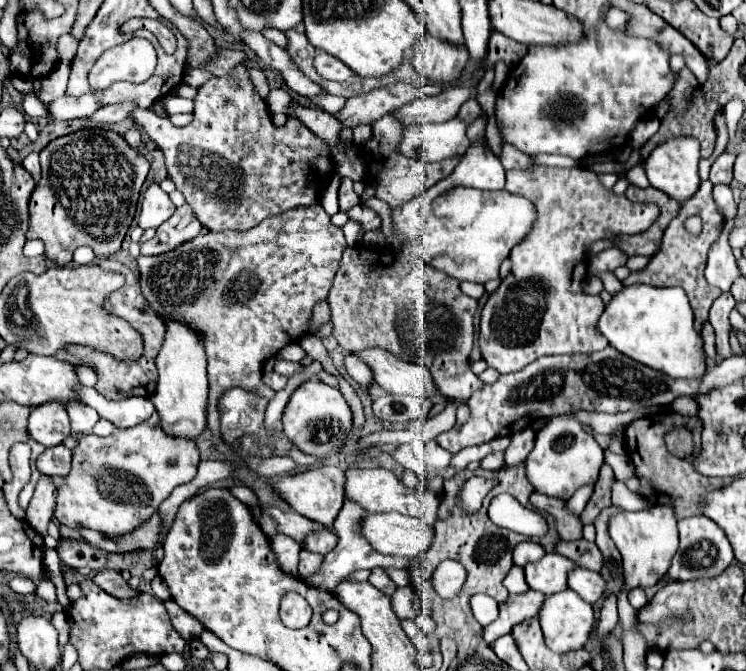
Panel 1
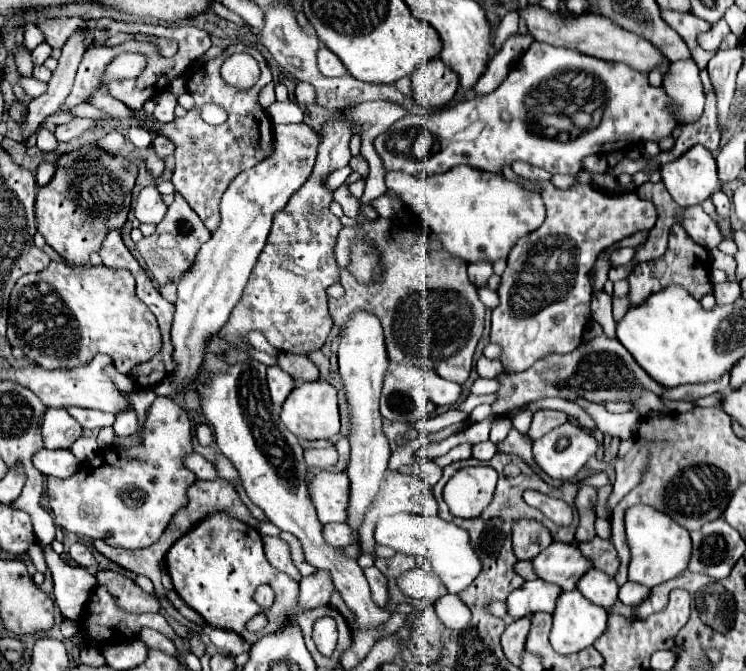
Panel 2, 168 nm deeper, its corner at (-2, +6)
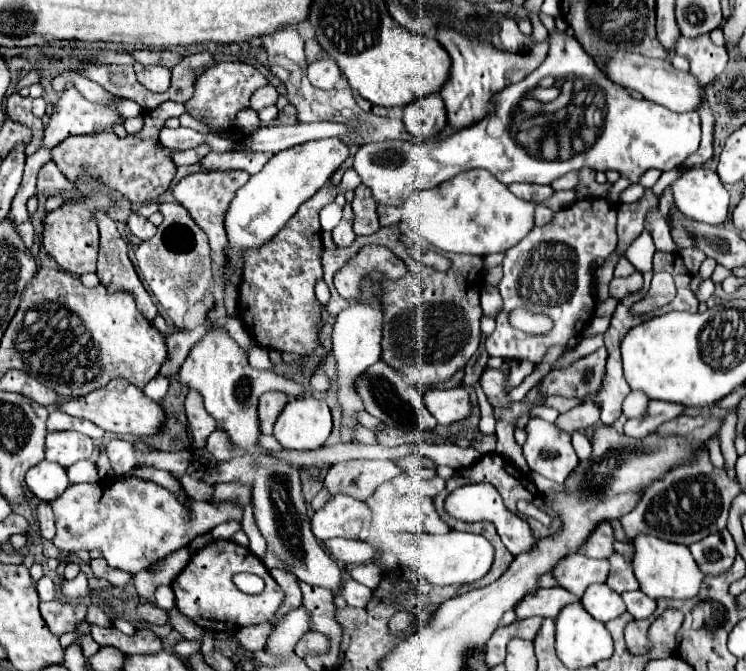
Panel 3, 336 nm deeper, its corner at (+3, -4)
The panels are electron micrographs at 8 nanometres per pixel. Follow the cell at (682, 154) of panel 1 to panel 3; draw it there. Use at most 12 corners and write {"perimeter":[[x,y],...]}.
{"perimeter":[[696,166],[670,184],[690,220],[720,224],[728,192],[714,170]]}

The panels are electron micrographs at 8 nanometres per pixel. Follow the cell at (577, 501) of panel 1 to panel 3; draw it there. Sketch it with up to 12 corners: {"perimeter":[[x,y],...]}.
{"perimeter":[[578,431],[571,434],[579,460],[590,459],[590,440]]}

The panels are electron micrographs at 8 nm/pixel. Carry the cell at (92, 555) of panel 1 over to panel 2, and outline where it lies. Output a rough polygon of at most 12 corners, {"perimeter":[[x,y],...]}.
{"perimeter":[[81,542],[69,548],[71,556],[83,568],[95,564],[91,550]]}

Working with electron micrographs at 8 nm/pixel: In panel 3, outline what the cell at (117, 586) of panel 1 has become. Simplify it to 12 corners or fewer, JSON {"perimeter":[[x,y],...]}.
{"perimeter":[[138,604],[136,612],[144,622],[162,626],[168,612],[152,606]]}

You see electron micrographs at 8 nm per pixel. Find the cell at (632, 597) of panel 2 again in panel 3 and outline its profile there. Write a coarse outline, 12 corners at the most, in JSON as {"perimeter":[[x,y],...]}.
{"perimeter":[[642,590],[624,592],[626,612],[644,620],[656,610],[656,600]]}

